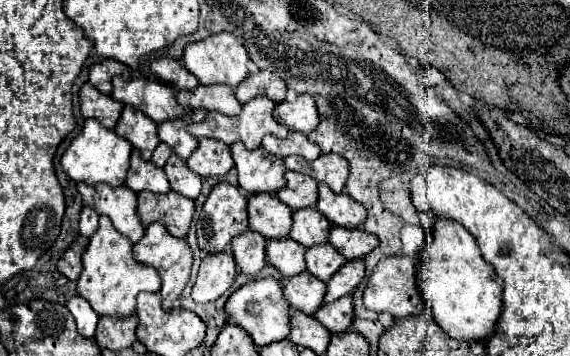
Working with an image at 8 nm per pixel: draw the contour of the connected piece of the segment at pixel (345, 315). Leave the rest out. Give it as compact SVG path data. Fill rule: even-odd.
M343 296L335 302L323 304L315 318L331 332L331 334L341 334L347 332L353 324L353 300L351 296Z

